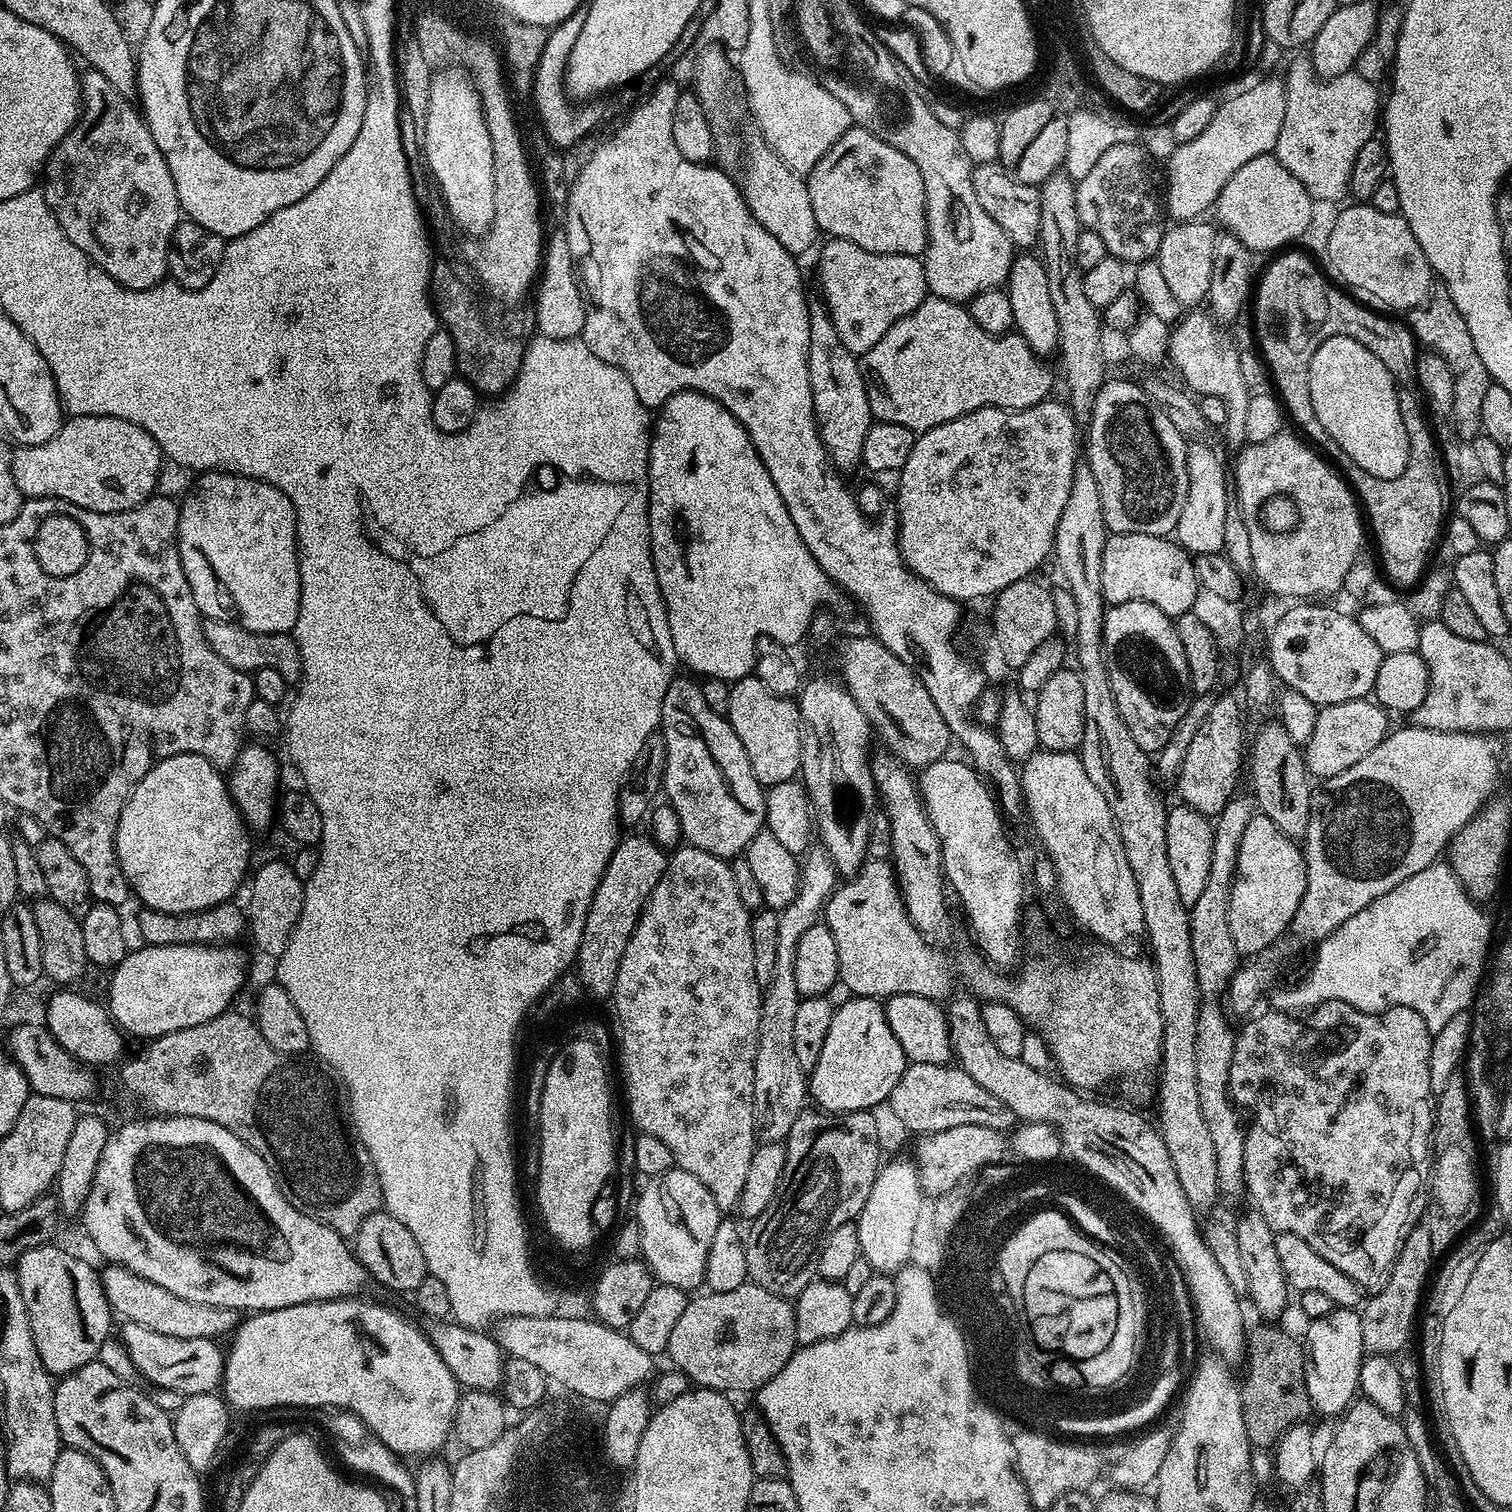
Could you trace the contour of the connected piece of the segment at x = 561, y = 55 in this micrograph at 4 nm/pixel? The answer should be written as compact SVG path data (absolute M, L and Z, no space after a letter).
M571 16L549 31L546 46L544 46L533 78L530 104L531 107L536 107L537 117L535 119L544 129L550 143L556 150L565 150L564 148L570 147L571 144L578 143L583 136L590 135L604 120L603 114L596 108L584 108L581 112L575 112L572 109L574 107L573 101L564 87L564 71L568 69L570 50L574 50L577 27L577 17Z

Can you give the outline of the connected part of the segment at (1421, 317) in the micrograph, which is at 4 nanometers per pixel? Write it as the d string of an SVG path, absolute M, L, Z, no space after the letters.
M1439 282L1432 285L1432 297L1418 308L1410 308L1406 313L1406 323L1412 329L1412 335L1425 349L1436 352L1450 366L1454 374L1454 410L1453 424L1456 434L1461 439L1471 442L1481 435L1482 401L1490 383L1490 377L1482 358L1478 358L1478 349L1474 346L1474 338L1470 338L1470 330L1466 330L1466 322L1448 296L1448 288Z

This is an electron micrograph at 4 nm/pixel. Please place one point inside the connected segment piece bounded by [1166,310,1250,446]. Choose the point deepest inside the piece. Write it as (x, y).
(1210, 366)

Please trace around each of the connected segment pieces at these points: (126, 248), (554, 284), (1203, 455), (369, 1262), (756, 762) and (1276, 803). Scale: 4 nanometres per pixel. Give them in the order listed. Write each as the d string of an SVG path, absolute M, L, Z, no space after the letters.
M91 70L85 72L86 74L83 73L80 76L80 116L76 119L74 127L61 138L56 149L49 154L42 173L42 191L54 218L58 218L58 226L62 226L66 238L70 238L70 242L74 242L78 250L85 252L104 273L117 280L123 288L129 288L135 292L150 290L154 286L165 283L169 275L168 251L172 245L174 230L180 225L182 219L178 190L174 190L174 178L170 174L170 166L166 166L166 158L162 158L162 150L158 150L158 142L154 142L148 129L148 122L138 111L137 105L127 100L122 94L118 94L118 90L114 90L114 86L110 86L110 82L102 78L102 74Z
M560 230L547 237L538 287L534 292L534 311L535 327L541 336L549 336L555 340L574 340L583 333L588 308L581 281L578 279L576 258L568 245L567 231Z
M1192 442L1188 446L1190 490L1186 494L1186 506L1182 506L1182 518L1178 518L1174 533L1176 543L1193 557L1223 552L1226 542L1226 506L1230 502L1230 480L1224 477L1223 462L1216 457L1214 449L1196 443L1200 442Z
M387 1210L370 1214L370 1218L358 1226L354 1237L354 1254L371 1279L392 1292L411 1294L418 1282L428 1275L426 1258L422 1258L422 1249L418 1247L414 1234L410 1234L410 1230L406 1230L406 1226L402 1226L402 1222L398 1222L398 1218L391 1216Z
M754 674L744 676L730 687L730 702L726 713L728 725L738 734L746 754L750 758L750 766L754 770L754 778L758 778L761 786L771 786L778 782L797 779L800 770L800 759L803 756L804 725L801 723L800 709L795 699L774 694Z
M1264 724L1260 733L1250 740L1250 768L1252 764L1252 792L1257 809L1282 834L1286 834L1297 842L1303 841L1308 835L1308 815L1313 789L1308 788L1310 773L1304 763L1304 753L1301 745L1290 738L1282 724Z

